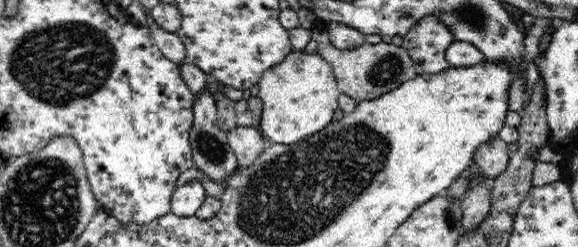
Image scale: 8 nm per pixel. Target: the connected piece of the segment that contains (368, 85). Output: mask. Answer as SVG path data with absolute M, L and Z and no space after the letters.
M324 28L312 31L312 39L317 40L317 53L329 61L337 86L355 102L375 100L388 92L399 88L401 84L417 76L416 64L403 46L397 47L393 43L370 44L363 43L356 49L338 49L332 45L328 32Z

